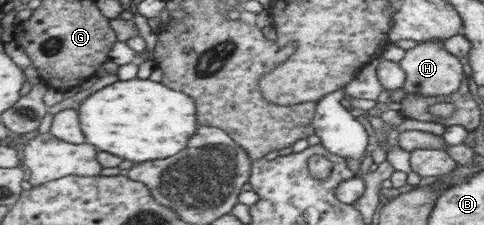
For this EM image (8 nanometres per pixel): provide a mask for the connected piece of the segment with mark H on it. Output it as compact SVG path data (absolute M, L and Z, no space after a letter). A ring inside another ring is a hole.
M440 39L434 41L420 41L414 47L407 49L398 62L405 74L402 90L406 95L420 95L421 97L446 96L454 94L462 79L462 65L457 57L450 55Z

